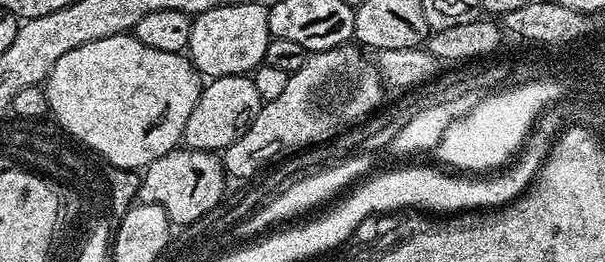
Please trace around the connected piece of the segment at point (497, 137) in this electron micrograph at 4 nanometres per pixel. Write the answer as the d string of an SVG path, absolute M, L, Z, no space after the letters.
M517 82L509 91L504 90L497 89L483 96L473 111L472 108L465 110L459 119L452 120L441 130L434 154L445 163L441 163L445 168L455 169L460 173L488 173L493 169L503 168L507 164L504 162L508 158L511 160L525 146L533 128L535 111L547 103L548 99L555 98L559 88L548 87L542 90L537 84L524 87Z

